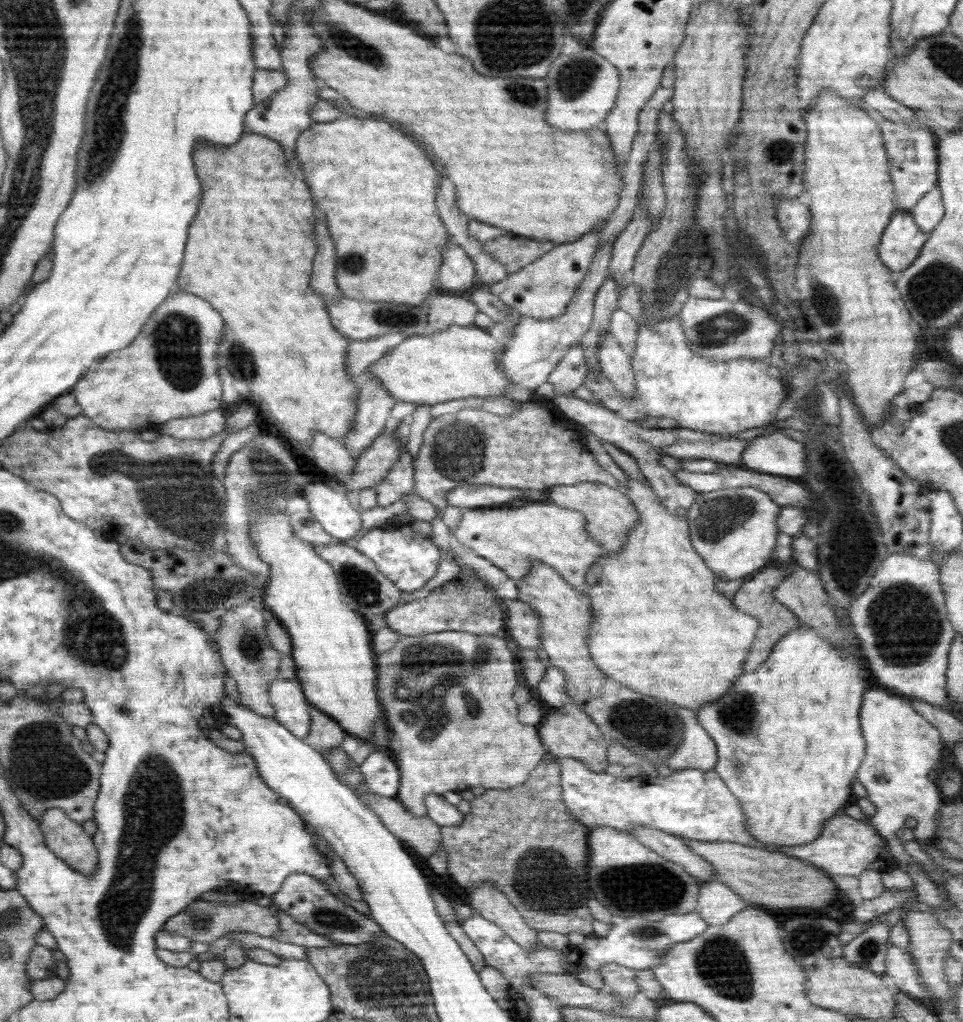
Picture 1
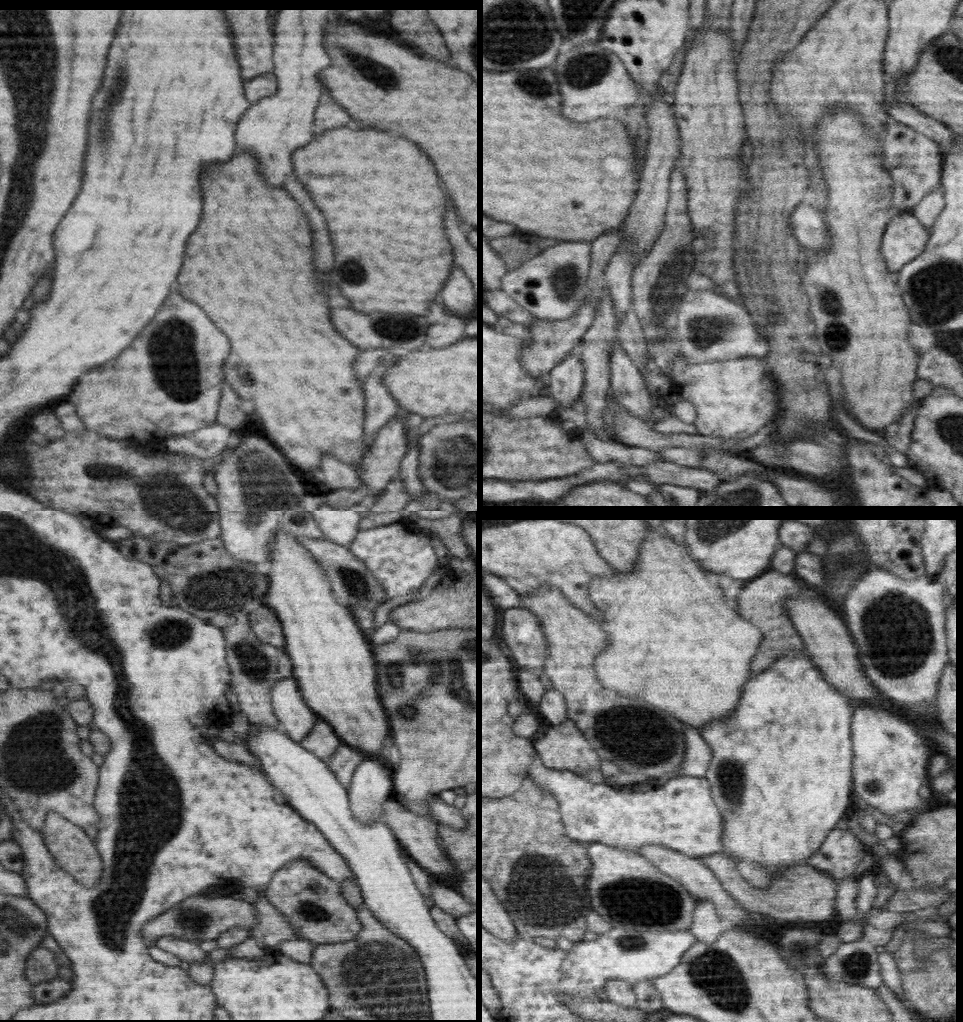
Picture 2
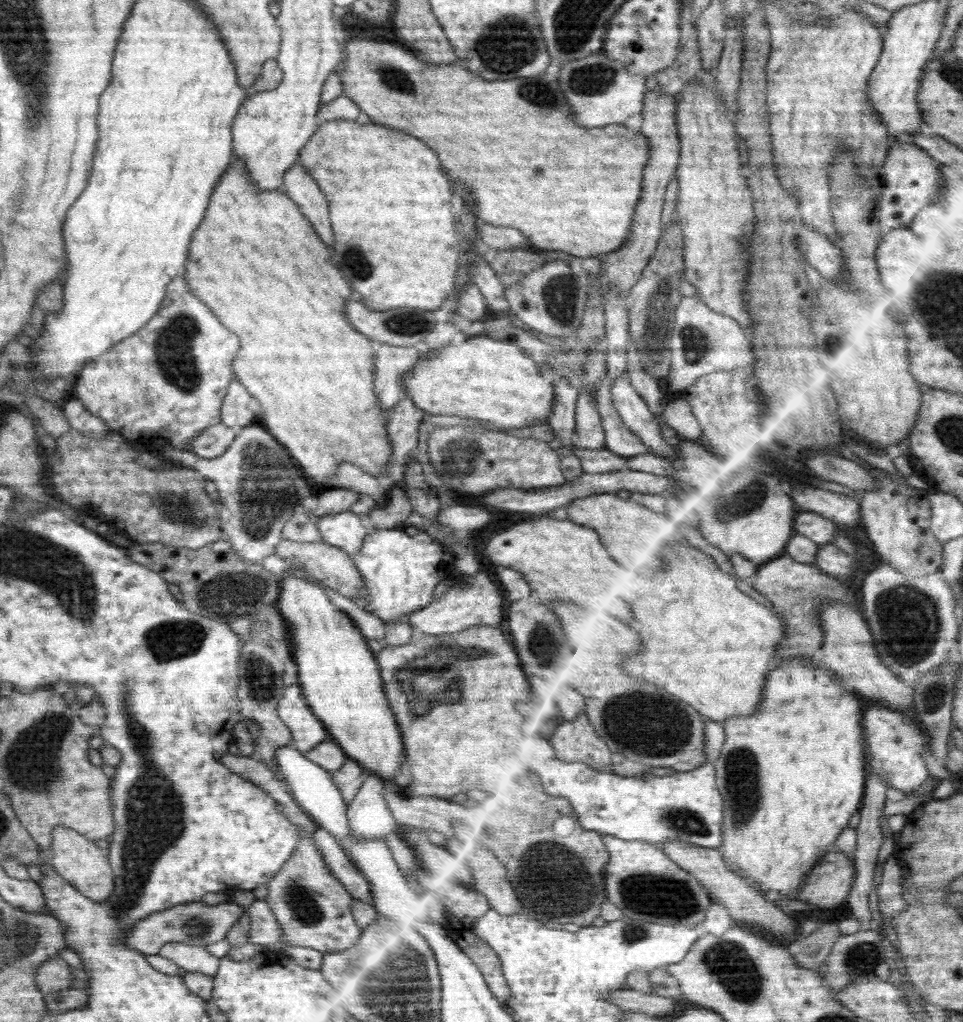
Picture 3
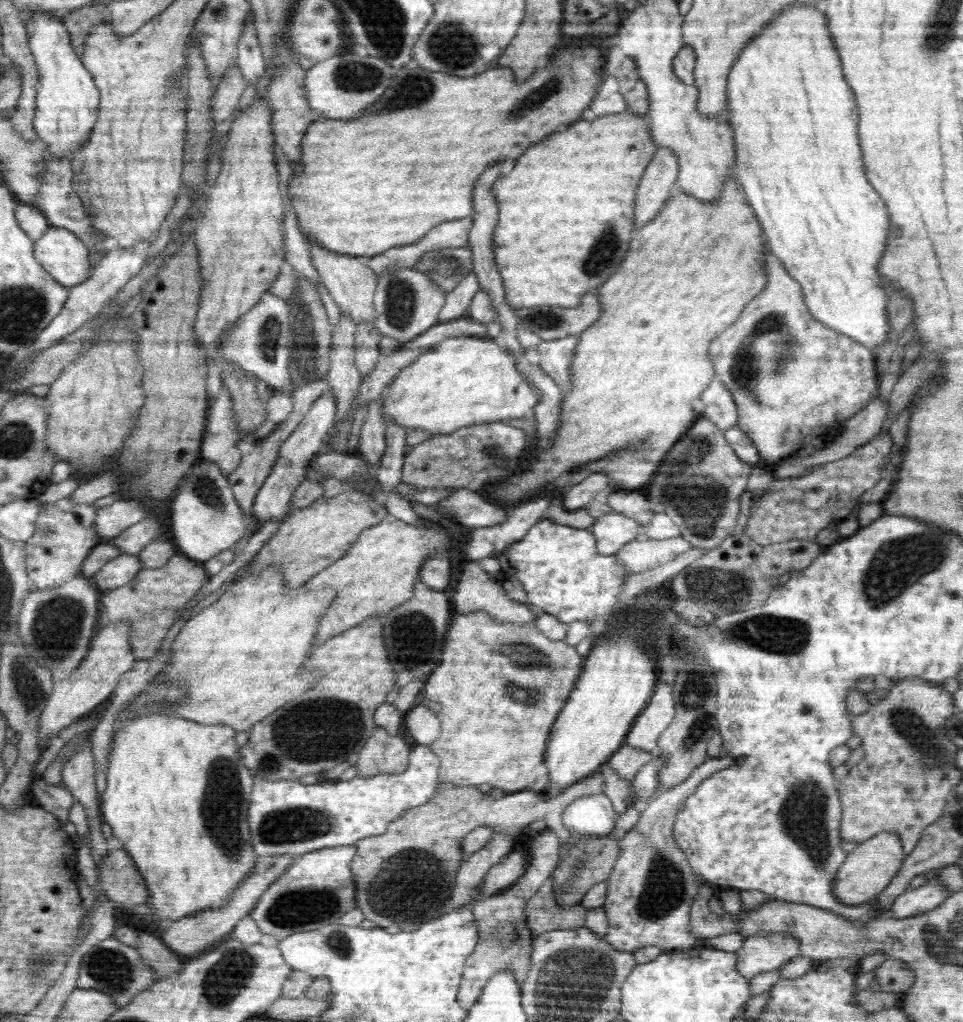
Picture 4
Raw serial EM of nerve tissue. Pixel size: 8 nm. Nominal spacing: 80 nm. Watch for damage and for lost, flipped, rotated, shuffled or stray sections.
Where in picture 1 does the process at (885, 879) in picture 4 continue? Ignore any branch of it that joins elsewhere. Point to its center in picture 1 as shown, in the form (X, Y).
(65, 838)

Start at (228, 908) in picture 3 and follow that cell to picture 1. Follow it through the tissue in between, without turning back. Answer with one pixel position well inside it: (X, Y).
(203, 922)

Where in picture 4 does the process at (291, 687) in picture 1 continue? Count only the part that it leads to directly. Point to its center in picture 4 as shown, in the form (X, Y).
(642, 733)

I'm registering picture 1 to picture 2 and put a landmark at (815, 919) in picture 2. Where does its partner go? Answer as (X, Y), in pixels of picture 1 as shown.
(822, 910)

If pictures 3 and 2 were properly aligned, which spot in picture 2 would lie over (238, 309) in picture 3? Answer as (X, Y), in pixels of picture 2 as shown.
(236, 315)

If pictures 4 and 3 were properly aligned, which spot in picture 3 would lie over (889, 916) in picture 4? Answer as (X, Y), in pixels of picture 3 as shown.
(70, 920)

